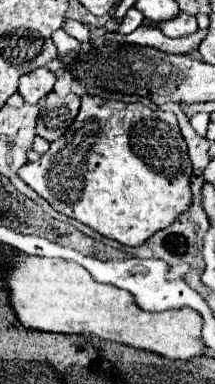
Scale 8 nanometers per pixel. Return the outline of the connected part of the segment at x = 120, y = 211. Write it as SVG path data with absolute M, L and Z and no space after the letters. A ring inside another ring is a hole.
M94 96L82 98L80 112L72 126L62 138L50 142L48 152L44 152L36 162L26 162L18 170L20 180L40 194L54 210L124 246L144 244L154 232L170 226L176 216L190 206L190 174L192 164L186 152L186 142L172 112L158 112L144 104L124 104Z

